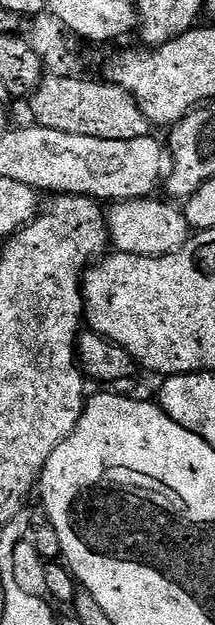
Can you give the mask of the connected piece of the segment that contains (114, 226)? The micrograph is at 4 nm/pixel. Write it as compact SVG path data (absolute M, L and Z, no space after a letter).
M136 199L116 201L106 210L107 236L110 244L120 253L160 257L175 253L189 240L189 226L186 217L178 208L174 209L166 200Z

